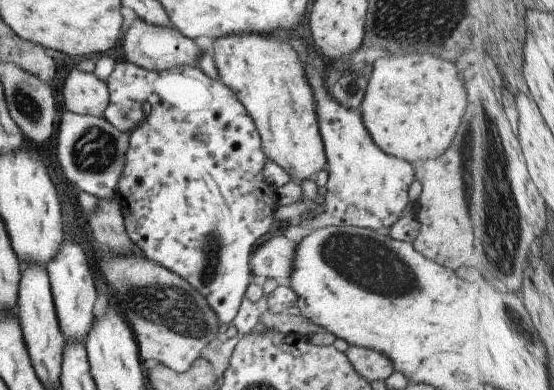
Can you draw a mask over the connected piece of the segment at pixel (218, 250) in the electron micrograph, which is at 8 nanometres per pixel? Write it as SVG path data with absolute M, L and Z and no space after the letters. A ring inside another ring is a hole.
M118 62L114 72L110 74L110 78L105 81L109 88L109 102L103 117L114 128L126 132L128 137L128 147L126 148L126 158L124 158L124 170L118 182L118 200L121 206L121 213L124 217L124 226L126 234L133 245L136 245L139 252L146 256L152 262L156 262L164 268L174 272L190 283L200 294L202 298L210 304L210 310L214 310L216 314L216 322L218 326L233 321L238 313L240 302L246 294L246 288L252 281L250 272L250 254L254 244L260 242L260 238L264 238L264 234L272 230L274 224L274 213L279 207L277 187L267 182L263 176L263 169L268 162L266 154L262 150L261 136L252 120L247 113L244 105L229 86L226 86L219 78L211 78L202 71L199 66L192 64L184 64L184 66L176 66L168 70L146 70L145 68L130 64L127 62ZM144 104L150 104L150 112L144 112Z

